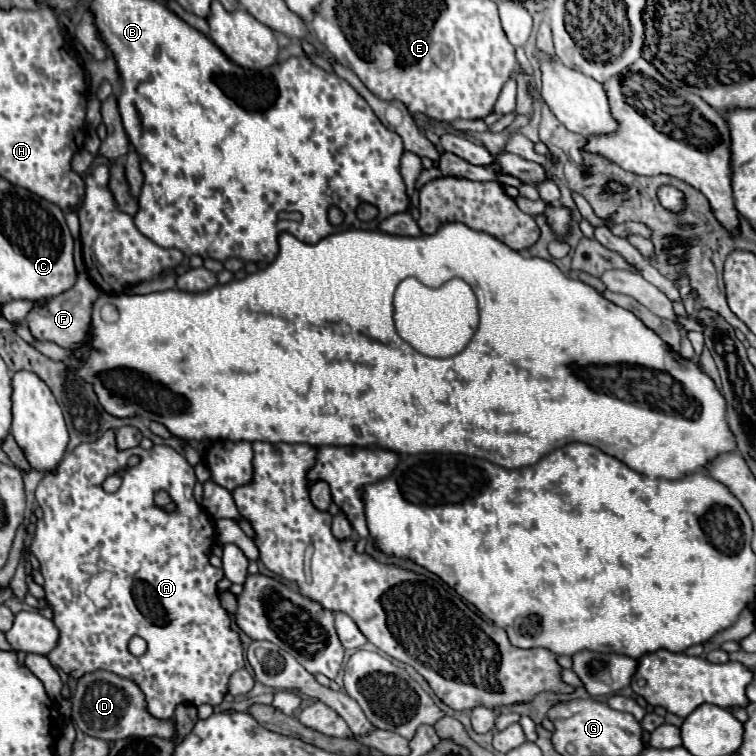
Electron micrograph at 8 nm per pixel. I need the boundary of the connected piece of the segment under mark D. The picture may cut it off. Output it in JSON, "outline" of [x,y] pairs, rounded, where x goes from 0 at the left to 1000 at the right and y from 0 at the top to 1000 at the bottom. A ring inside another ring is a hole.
{"outline":[[[127,888],[124,893],[111,893],[103,898],[101,922],[95,925],[95,951],[101,962],[138,980],[156,980],[167,975],[225,975],[230,972],[230,956],[209,956],[209,951],[198,951],[193,946],[193,930],[188,925],[188,914],[177,909],[169,898],[156,898],[156,893],[146,893],[143,888]]]}

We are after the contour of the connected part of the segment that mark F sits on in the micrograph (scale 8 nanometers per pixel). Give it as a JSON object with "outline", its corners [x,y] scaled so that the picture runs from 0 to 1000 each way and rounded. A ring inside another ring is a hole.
{"outline":[[[108,361],[103,364],[103,372],[93,385],[85,385],[82,390],[74,390],[69,396],[45,398],[45,406],[34,417],[34,430],[40,433],[42,446],[50,451],[69,451],[85,462],[98,462],[108,456],[116,448],[119,411],[130,390],[132,390],[132,382],[116,369],[114,361]]]}

